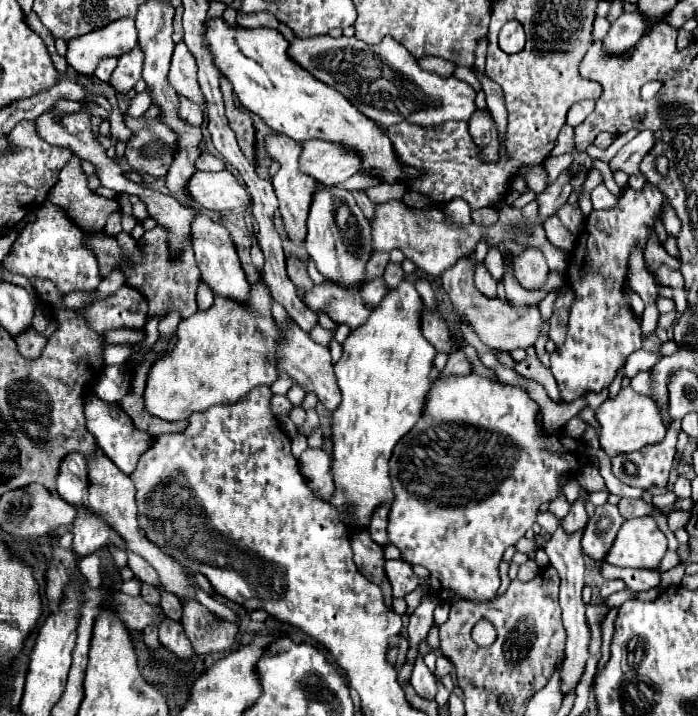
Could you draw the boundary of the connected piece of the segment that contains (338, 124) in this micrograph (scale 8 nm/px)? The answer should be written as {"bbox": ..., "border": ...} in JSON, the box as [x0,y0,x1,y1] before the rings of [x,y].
{"bbox":[203,17,417,183],"border":[[[209,17],[205,19],[203,39],[213,55],[213,65],[233,85],[241,105],[259,115],[275,133],[287,135],[299,143],[327,139],[355,149],[363,159],[361,171],[379,175],[387,183],[405,181],[417,175],[415,169],[407,169],[397,161],[387,133],[381,131],[375,121],[357,111],[339,91],[321,83],[309,75],[309,71],[303,71],[299,63],[289,59],[289,41],[277,29],[249,29],[231,25],[223,17]]]}

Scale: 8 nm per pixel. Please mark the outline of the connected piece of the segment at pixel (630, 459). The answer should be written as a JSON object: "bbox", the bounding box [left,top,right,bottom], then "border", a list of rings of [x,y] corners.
{"bbox":[611,419,681,487],"border":[[[681,419],[673,420],[667,437],[661,443],[647,445],[641,451],[611,457],[613,475],[631,487],[665,487],[673,457],[677,453],[676,444],[681,431]]]}

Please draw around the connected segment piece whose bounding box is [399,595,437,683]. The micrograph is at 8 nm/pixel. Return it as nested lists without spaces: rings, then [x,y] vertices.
[[[425,595],[421,605],[415,609],[415,613],[409,619],[409,653],[407,653],[407,663],[399,671],[399,683],[405,683],[411,677],[411,667],[417,657],[417,643],[425,639],[429,629],[433,627],[435,607],[437,607],[437,599],[431,595]]]

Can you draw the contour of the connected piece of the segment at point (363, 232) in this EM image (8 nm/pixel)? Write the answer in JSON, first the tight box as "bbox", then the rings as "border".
{"bbox":[305,185,373,287],"border":[[[323,185],[323,189],[319,189],[313,195],[313,203],[307,219],[305,247],[309,255],[315,259],[317,269],[329,281],[339,283],[343,287],[363,281],[365,263],[373,253],[371,227],[369,227],[369,219],[363,215],[359,205],[355,203],[355,197],[351,195],[351,191],[339,189],[333,185],[331,187]]]}

